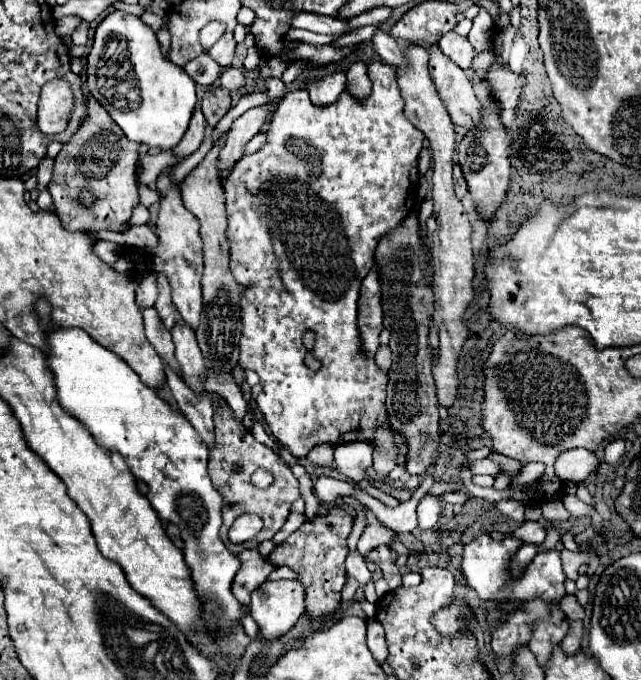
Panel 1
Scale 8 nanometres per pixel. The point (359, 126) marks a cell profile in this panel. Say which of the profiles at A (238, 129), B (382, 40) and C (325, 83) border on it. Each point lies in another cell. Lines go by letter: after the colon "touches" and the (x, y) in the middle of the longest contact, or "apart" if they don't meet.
A: touches (233, 167)
B: touches (389, 65)
C: touches (321, 105)

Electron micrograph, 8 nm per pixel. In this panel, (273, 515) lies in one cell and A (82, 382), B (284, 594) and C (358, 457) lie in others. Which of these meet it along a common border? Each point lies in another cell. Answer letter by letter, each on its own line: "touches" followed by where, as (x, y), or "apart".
A: touches (221, 506)
B: apart
C: apart

